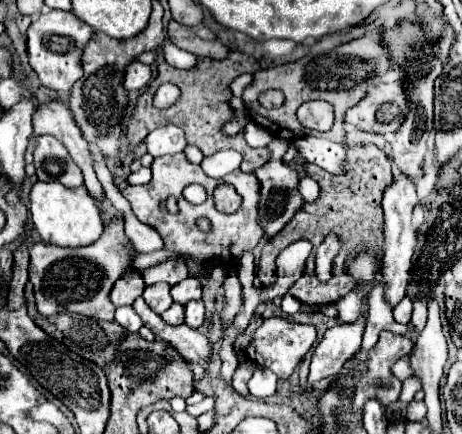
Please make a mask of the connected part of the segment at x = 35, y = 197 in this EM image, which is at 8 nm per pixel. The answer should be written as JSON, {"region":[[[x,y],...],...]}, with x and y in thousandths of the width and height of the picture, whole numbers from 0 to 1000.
{"region":[[[78,419],[65,433],[65,493],[69,516],[82,530],[87,548],[117,567],[190,567],[221,539],[221,502],[208,465],[186,442],[182,429],[173,433],[143,433],[126,419]]]}

